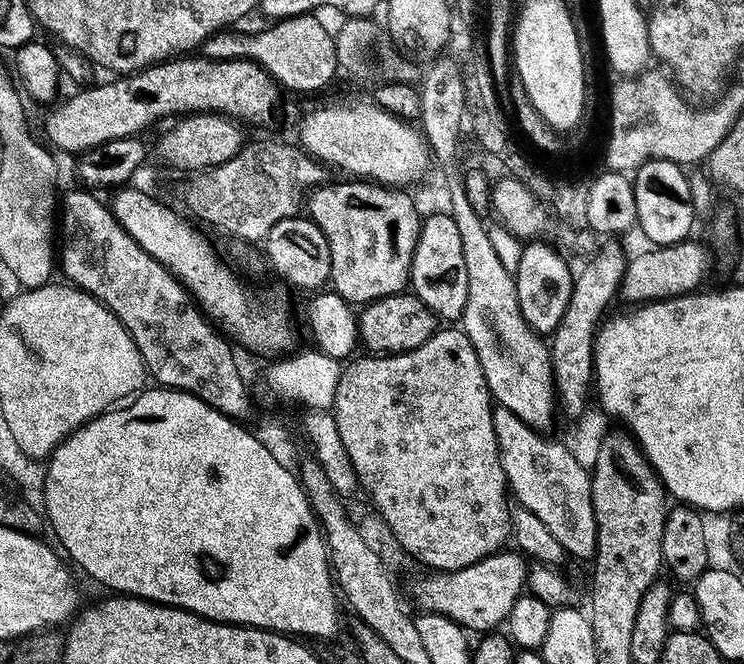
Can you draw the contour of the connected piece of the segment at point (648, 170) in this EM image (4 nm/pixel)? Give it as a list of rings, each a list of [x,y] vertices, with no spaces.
[[[653,158],[639,167],[633,177],[633,188],[635,190],[635,210],[637,225],[656,246],[664,247],[676,244],[678,241],[687,239],[691,235],[691,228],[696,224],[696,217],[693,212],[693,204],[690,194],[689,177],[685,169],[668,159]]]

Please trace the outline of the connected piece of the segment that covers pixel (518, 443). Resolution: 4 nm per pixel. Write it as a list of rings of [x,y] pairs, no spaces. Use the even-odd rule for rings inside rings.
[[[497,407],[493,411],[492,422],[502,458],[502,470],[515,503],[530,510],[534,518],[539,518],[546,525],[546,530],[558,538],[569,557],[595,557],[596,515],[592,505],[589,469],[578,464],[577,459],[570,454],[567,443],[547,440],[543,431],[527,425],[506,408]]]

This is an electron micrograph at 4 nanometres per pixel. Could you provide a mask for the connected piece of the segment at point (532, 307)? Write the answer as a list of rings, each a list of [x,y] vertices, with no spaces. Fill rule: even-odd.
[[[540,238],[525,243],[514,273],[522,318],[541,338],[551,337],[558,322],[562,322],[562,314],[566,314],[566,306],[570,306],[574,272],[573,269],[568,269],[567,262],[555,250],[557,251],[551,243]]]

